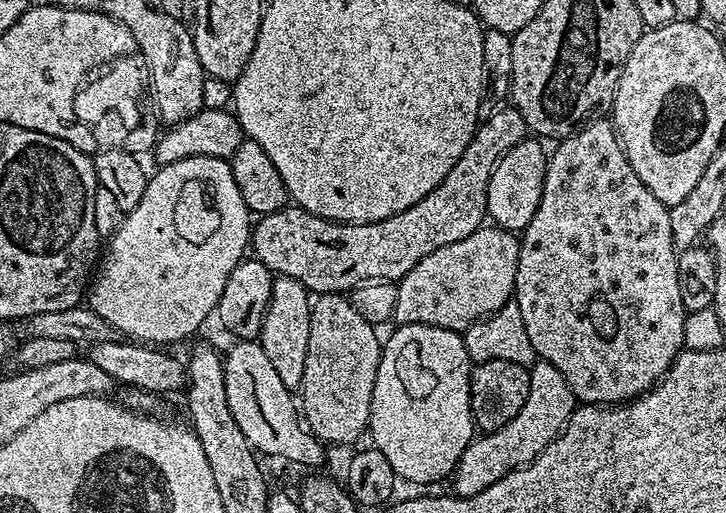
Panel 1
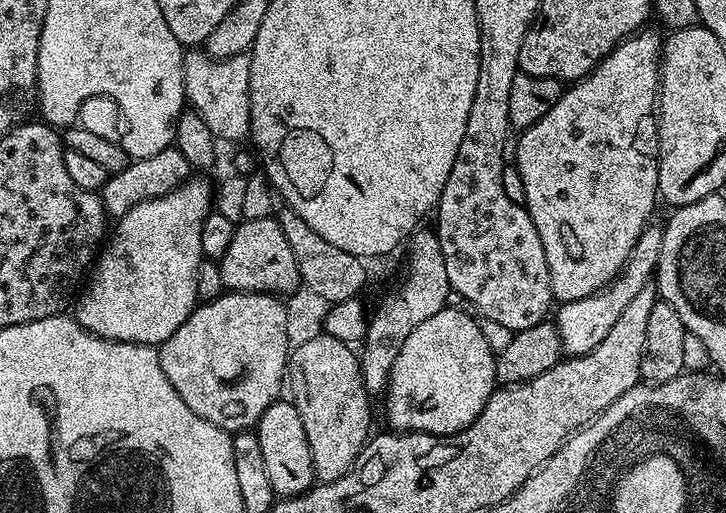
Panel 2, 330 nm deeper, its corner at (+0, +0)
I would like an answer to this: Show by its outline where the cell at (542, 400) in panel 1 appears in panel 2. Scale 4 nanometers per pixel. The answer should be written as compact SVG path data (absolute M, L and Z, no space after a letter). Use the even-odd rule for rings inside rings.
M656 222L649 223L647 228L642 230L634 250L630 250L630 258L625 262L623 270L599 292L590 294L586 298L577 300L565 300L555 309L554 323L557 334L560 336L560 347L565 357L585 356L610 334L614 322L618 322L618 314L626 310L626 306L638 294L638 290L649 285L650 279L656 271L658 254L662 250L663 227Z

